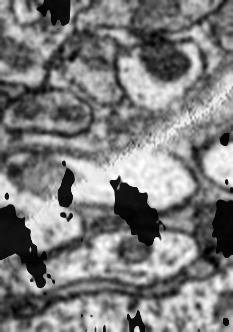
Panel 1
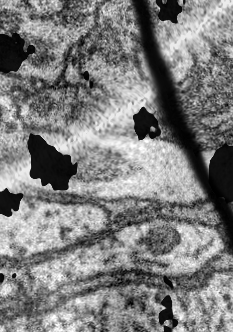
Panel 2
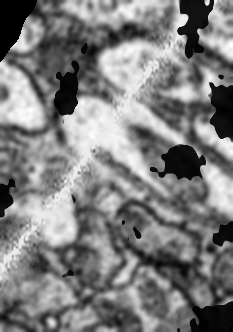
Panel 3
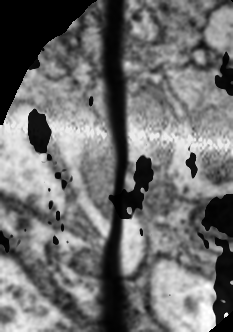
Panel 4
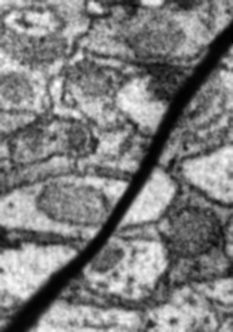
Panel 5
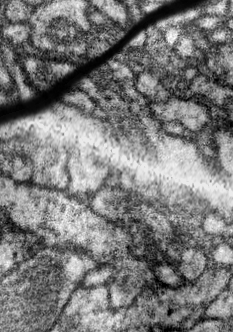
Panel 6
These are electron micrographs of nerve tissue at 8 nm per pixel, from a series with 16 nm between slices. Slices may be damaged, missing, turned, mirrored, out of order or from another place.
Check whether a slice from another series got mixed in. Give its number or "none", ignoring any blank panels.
6

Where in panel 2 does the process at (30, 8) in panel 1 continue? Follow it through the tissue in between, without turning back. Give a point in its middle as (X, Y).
(46, 2)

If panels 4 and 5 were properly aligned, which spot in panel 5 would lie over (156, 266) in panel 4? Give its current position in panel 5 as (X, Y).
(180, 171)

